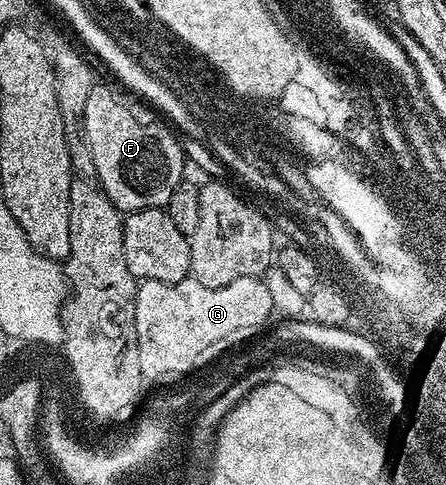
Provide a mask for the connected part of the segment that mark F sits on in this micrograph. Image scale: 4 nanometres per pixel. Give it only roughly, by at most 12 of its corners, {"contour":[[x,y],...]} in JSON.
{"contour":[[103,85],[86,101],[94,179],[124,214],[166,209],[185,179],[166,123]]}

